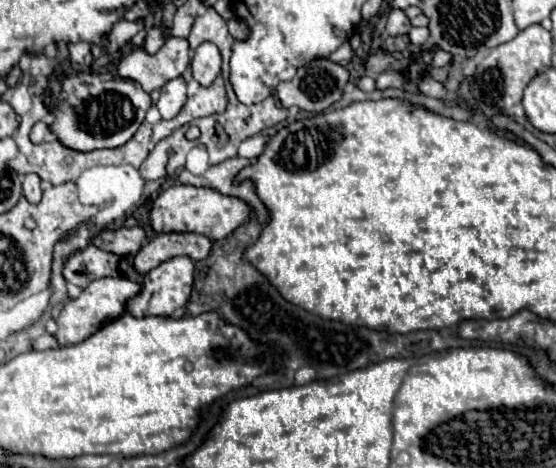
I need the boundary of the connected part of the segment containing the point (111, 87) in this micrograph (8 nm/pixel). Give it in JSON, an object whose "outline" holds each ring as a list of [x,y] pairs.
{"outline":[[[88,71],[64,75],[58,91],[52,87],[48,89],[48,97],[44,103],[54,115],[50,131],[64,147],[84,153],[96,149],[114,149],[128,143],[142,125],[146,111],[152,107],[150,95],[140,89],[136,81],[122,79],[112,73]]]}

